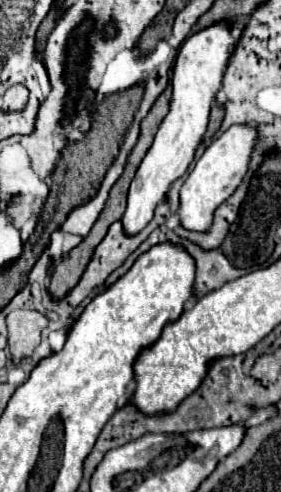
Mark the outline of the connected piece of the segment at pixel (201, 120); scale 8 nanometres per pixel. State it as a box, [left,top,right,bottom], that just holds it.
[123,19,237,235]

